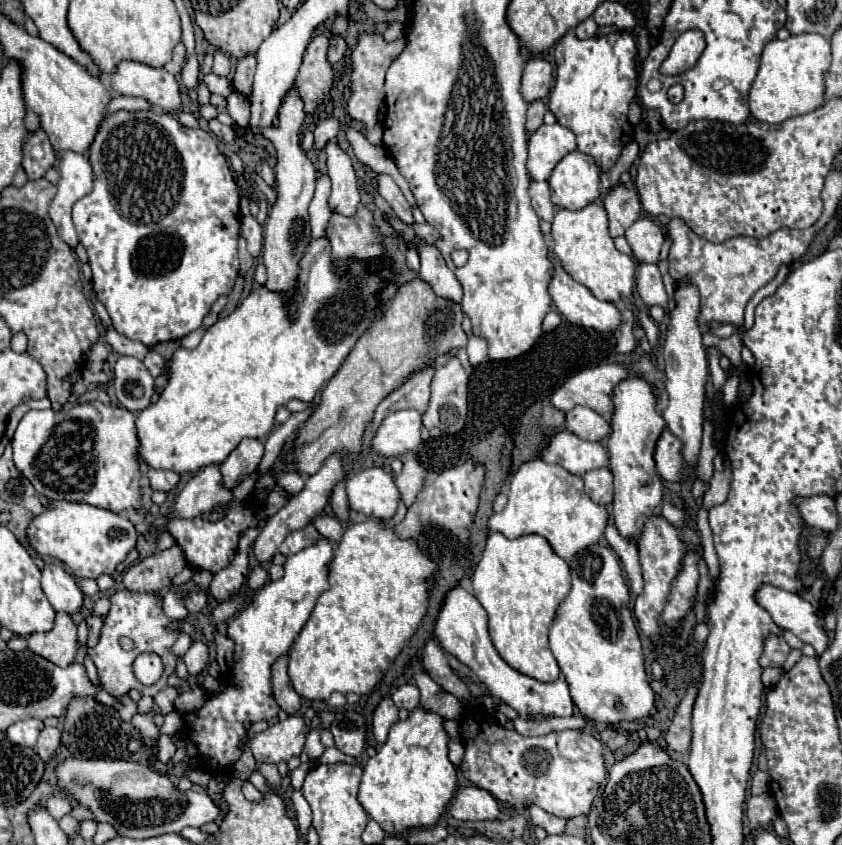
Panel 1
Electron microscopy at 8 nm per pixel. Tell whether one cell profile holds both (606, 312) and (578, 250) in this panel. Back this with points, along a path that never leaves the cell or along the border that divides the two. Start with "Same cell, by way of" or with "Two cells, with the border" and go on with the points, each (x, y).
Two cells, with the border (550, 253), (554, 254), (555, 258), (560, 261), (566, 273), (578, 283), (590, 289), (596, 296), (596, 299), (620, 305)

